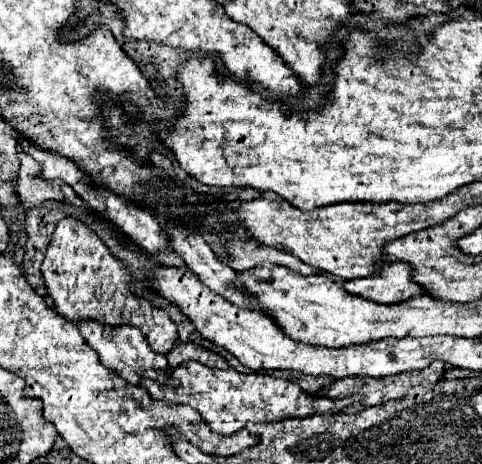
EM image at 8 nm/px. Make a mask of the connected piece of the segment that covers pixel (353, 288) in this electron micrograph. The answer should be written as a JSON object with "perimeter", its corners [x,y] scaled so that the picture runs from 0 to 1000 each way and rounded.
{"perimeter":[[[811,558],[795,567],[790,593],[716,606],[712,623],[720,631],[732,631],[782,653],[803,653],[803,657],[832,653],[857,636],[878,631],[869,610],[853,601],[853,571],[836,563],[811,563]]]}

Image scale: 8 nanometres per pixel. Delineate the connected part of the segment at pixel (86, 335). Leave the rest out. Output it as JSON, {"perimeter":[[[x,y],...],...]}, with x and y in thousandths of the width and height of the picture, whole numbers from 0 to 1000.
{"perimeter":[[[168,688],[160,696],[172,731],[180,735],[180,744],[189,752],[201,756],[210,782],[226,795],[234,795],[251,817],[276,825],[276,830],[288,830],[288,817],[293,813],[305,813],[305,817],[326,817],[326,821],[346,821],[346,813],[338,808],[338,791],[346,795],[346,774],[342,765],[334,761],[322,761],[313,756],[301,722],[284,709],[284,705],[272,705],[272,700],[255,700],[255,705],[222,705],[197,688]]]}

